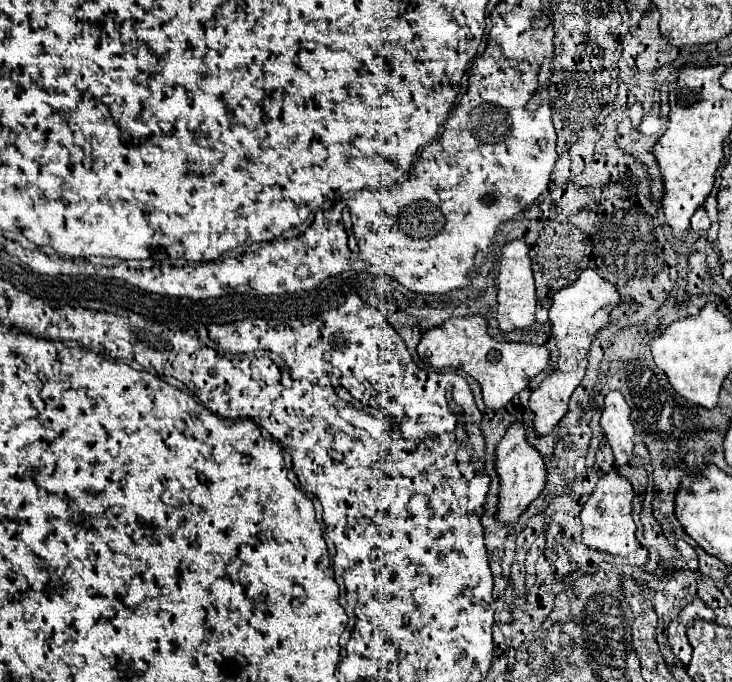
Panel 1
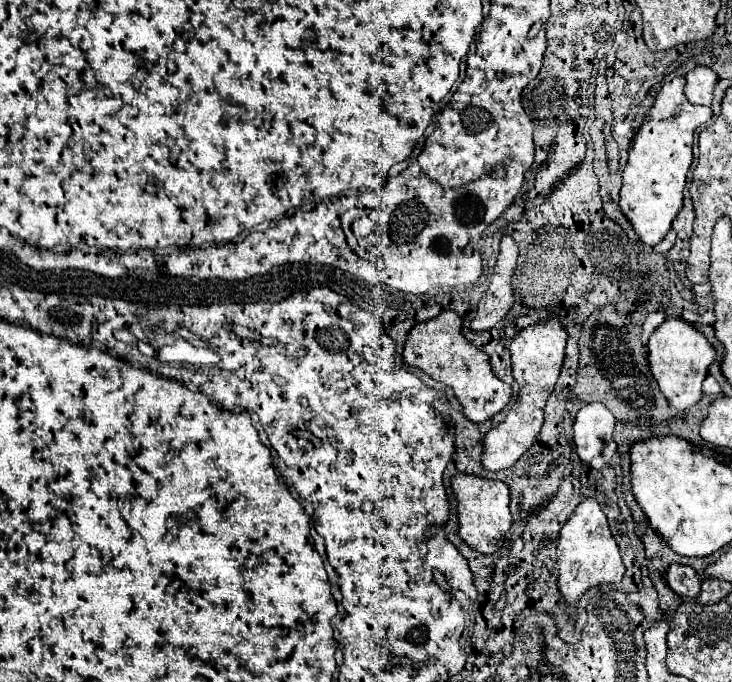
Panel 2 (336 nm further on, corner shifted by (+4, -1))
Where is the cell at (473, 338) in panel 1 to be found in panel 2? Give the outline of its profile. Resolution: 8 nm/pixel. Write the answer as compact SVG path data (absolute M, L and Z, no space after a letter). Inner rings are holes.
M442 311L434 319L416 323L408 333L402 357L406 365L418 367L432 379L450 387L454 391L454 397L462 405L464 417L472 423L482 423L502 411L502 407L510 401L510 385L506 385L492 373L488 355L466 341L460 333L460 327L462 319L454 311Z

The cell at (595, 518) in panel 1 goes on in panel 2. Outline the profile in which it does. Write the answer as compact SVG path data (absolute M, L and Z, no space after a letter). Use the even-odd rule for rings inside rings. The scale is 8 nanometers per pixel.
M584 499L570 519L560 529L558 545L556 545L556 567L558 567L558 591L566 601L566 613L570 623L578 621L576 603L578 599L592 587L602 583L618 583L624 575L624 563L618 553L618 545L608 529L606 515L602 513L596 499Z

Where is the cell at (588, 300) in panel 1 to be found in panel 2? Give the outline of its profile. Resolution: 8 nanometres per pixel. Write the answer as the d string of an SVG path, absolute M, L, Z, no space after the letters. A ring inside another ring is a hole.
M554 315L546 323L530 325L528 329L522 329L514 337L514 341L510 345L510 355L512 355L512 377L518 381L518 389L520 389L518 391L518 401L516 401L516 405L512 405L512 409L508 411L506 419L500 425L490 429L480 439L482 447L484 447L482 457L480 457L482 467L486 467L490 471L508 469L536 441L536 437L540 433L540 427L544 423L546 399L552 393L552 389L558 381L558 375L560 375L560 369L562 369L566 341L568 341L568 335L566 335L558 315Z

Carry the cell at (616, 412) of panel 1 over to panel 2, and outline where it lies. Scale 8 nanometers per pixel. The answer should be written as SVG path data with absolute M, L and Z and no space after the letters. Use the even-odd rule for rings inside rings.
M602 403L584 405L574 419L574 449L582 463L592 469L602 469L610 463L616 453L616 443L612 441L616 419Z

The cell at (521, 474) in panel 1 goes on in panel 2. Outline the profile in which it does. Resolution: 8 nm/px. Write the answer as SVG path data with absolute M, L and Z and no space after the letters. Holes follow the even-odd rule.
M454 475L450 483L454 497L458 501L458 535L460 539L476 549L478 553L490 555L496 553L504 545L504 535L512 527L512 517L510 517L510 489L502 481L492 481L492 479L482 479L474 475Z

